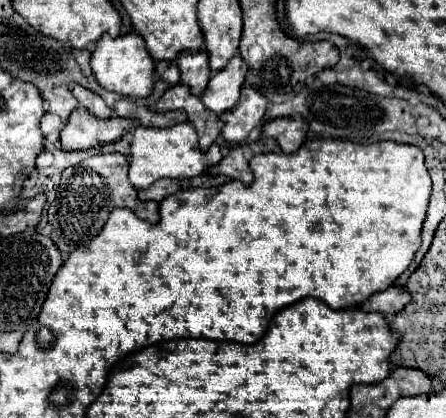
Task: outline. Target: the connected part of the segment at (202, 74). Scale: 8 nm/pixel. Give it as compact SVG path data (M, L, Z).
M205 51L181 53L175 61L177 61L179 71L181 71L181 83L187 85L191 89L191 93L195 93L199 97L205 91L207 81L211 77L207 53Z

